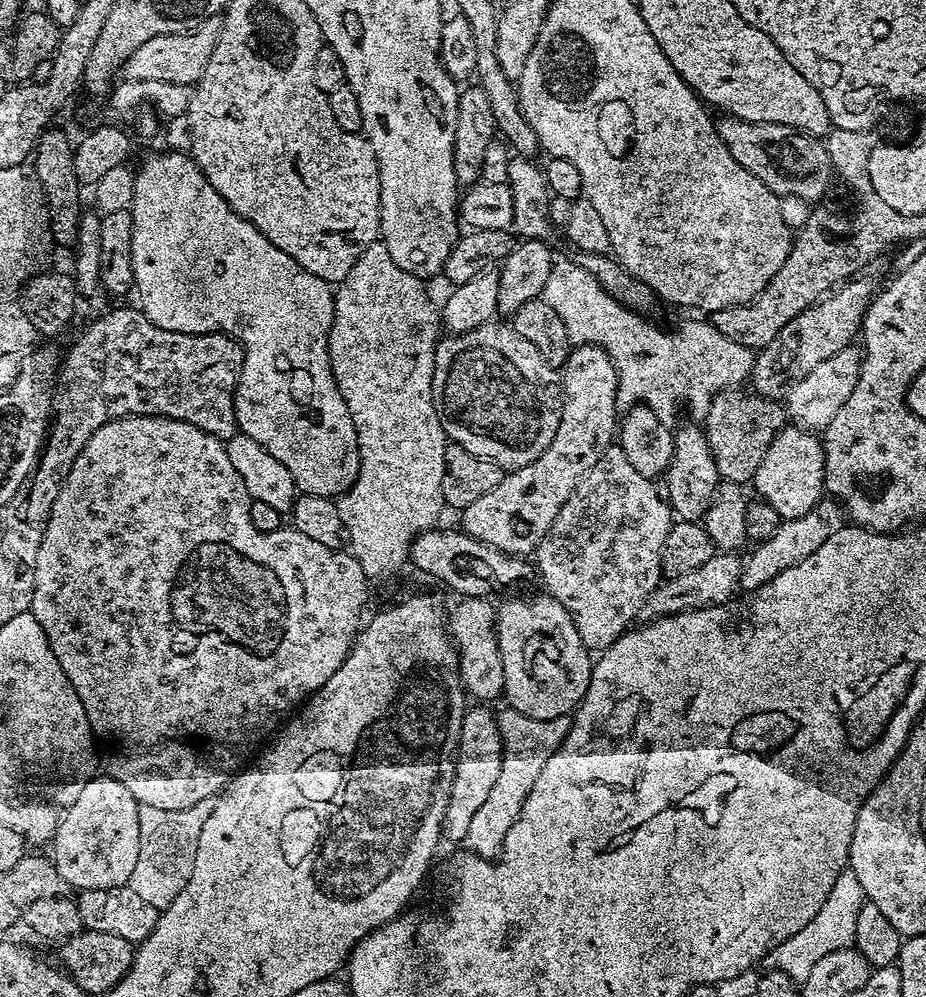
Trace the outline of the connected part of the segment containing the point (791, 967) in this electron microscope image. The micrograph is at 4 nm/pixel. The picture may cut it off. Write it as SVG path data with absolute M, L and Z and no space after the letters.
M845 870L842 874L838 874L838 882L834 882L834 886L830 890L830 895L826 897L826 902L822 902L822 910L818 910L818 914L814 914L814 918L810 918L810 922L806 922L806 926L802 926L802 930L798 930L798 934L786 938L786 942L782 942L773 952L769 952L766 957L767 963L772 963L769 965L775 971L786 974L791 980L799 981L802 976L802 968L800 972L800 952L823 954L833 952L834 950L850 948L855 945L856 931L858 930L858 910L862 910L865 902L862 885L859 884L858 878L854 878L851 870Z

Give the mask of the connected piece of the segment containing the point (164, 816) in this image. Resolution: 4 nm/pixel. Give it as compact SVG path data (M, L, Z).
M214 799L198 802L186 810L158 810L141 804L138 810L138 863L134 866L131 888L157 910L163 910L182 894L182 886L190 882L194 870L194 854L198 850L198 834L214 810Z

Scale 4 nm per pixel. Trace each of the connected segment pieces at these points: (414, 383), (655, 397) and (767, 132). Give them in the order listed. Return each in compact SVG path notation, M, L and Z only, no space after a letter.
M377 242L369 246L354 262L354 270L335 289L334 295L334 322L330 326L328 335L328 353L330 354L330 366L334 374L334 382L338 382L338 390L346 402L346 410L354 418L354 430L358 430L358 446L360 447L360 465L358 466L358 478L354 486L350 486L348 492L344 492L336 500L338 514L348 531L347 547L350 555L359 562L362 570L370 578L376 576L388 576L391 572L399 570L409 559L412 551L412 540L420 532L428 528L437 527L440 511L445 511L446 505L442 498L442 466L444 465L444 449L446 437L444 428L440 425L438 414L432 397L432 379L434 378L436 341L442 332L442 321L437 305L432 305L428 292L424 289L425 281L421 277L410 274L390 258L390 250L386 250L383 242Z
M571 258L557 259L553 263L542 299L557 312L558 318L562 318L568 339L573 345L597 344L606 350L606 354L610 354L610 362L614 362L618 378L616 402L621 409L645 404L654 410L654 414L658 414L660 420L672 422L680 404L685 404L692 415L689 417L702 418L710 410L710 402L718 393L725 388L743 385L743 380L753 375L754 368L748 365L749 356L754 354L753 349L730 342L730 338L726 338L726 334L718 334L718 330L707 319L684 320L673 332L667 332L656 324L647 324L639 311L633 311L622 301L615 300L594 276L582 266L576 266Z
M727 114L716 120L716 129L730 154L734 154L734 162L750 170L750 174L754 174L754 178L758 178L758 182L765 184L775 196L796 195L815 202L827 194L828 183L834 180L834 173L828 152L817 137L799 132L797 128L755 124Z

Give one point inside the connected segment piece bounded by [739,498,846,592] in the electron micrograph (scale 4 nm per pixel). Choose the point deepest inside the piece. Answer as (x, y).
(792, 540)

